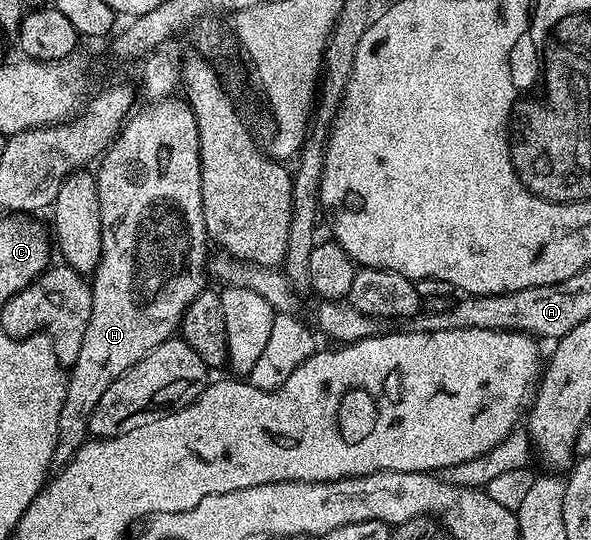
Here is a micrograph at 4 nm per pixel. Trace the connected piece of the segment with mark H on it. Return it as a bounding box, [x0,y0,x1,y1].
[51,97,209,468]

